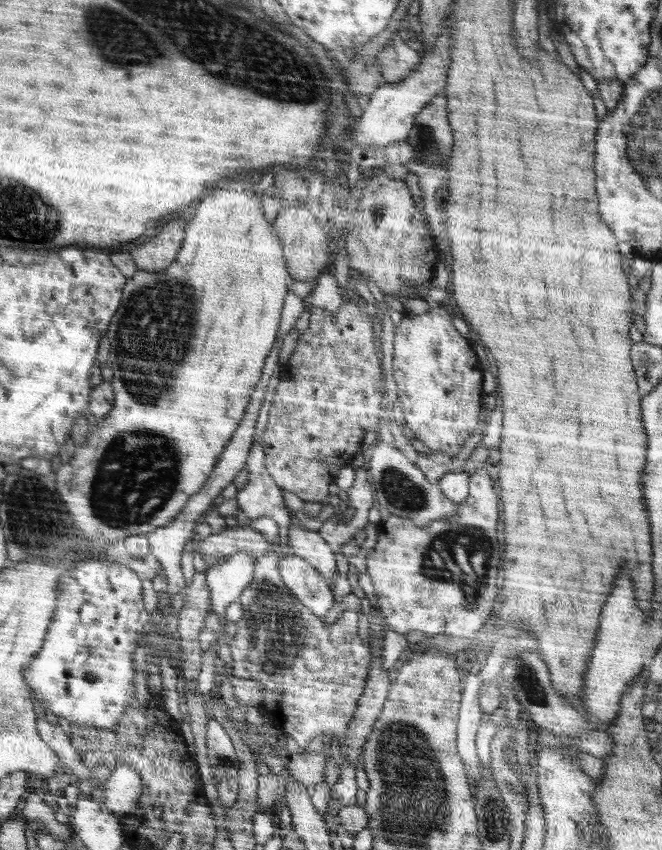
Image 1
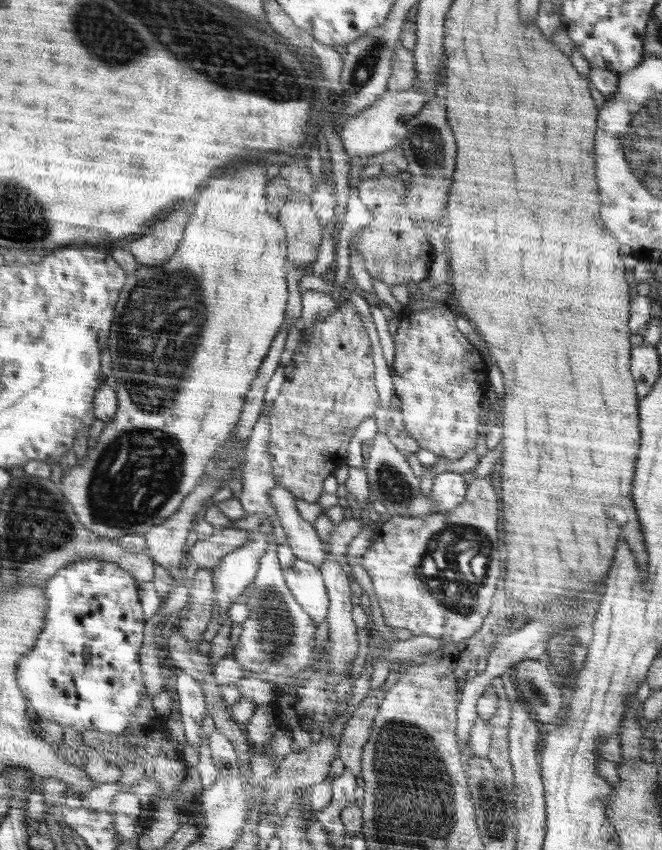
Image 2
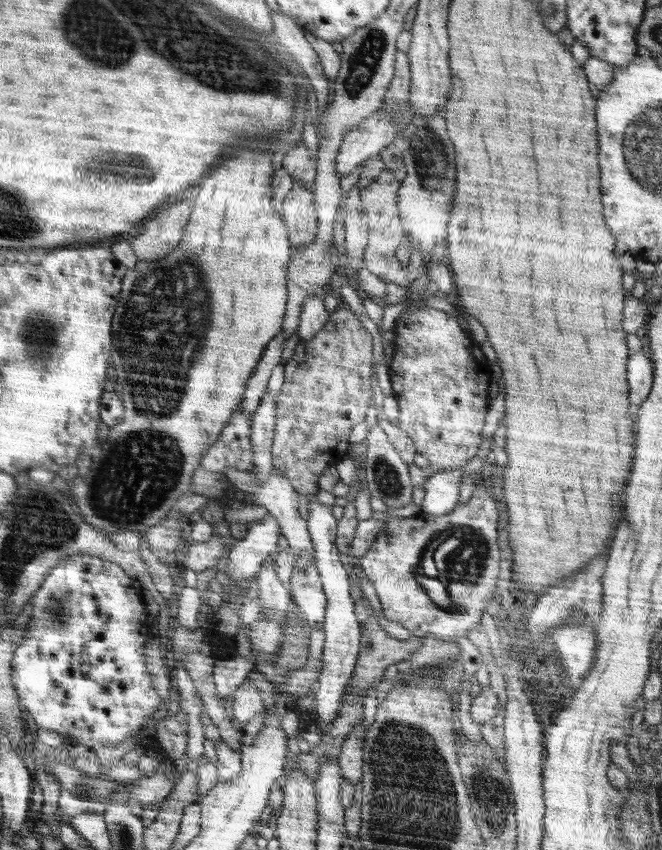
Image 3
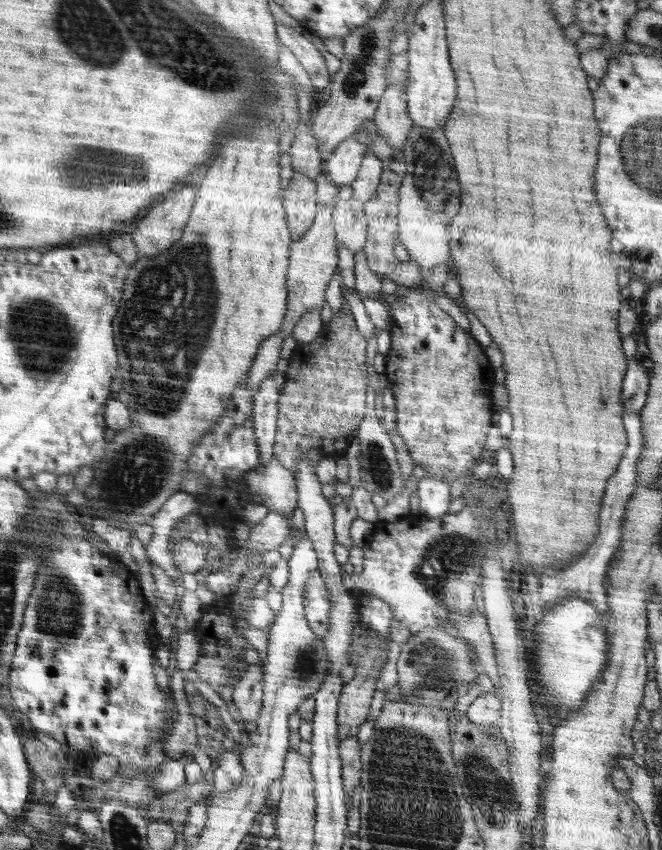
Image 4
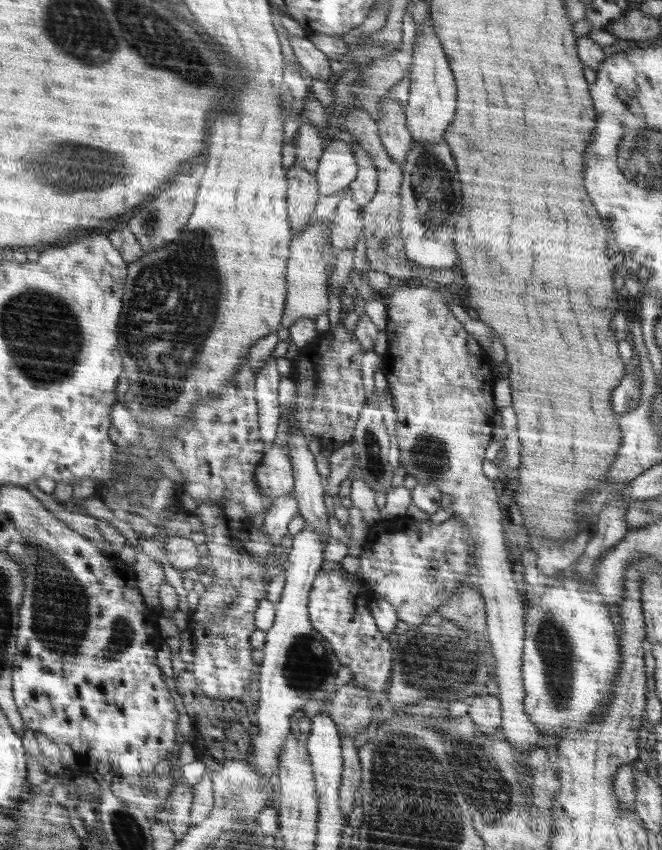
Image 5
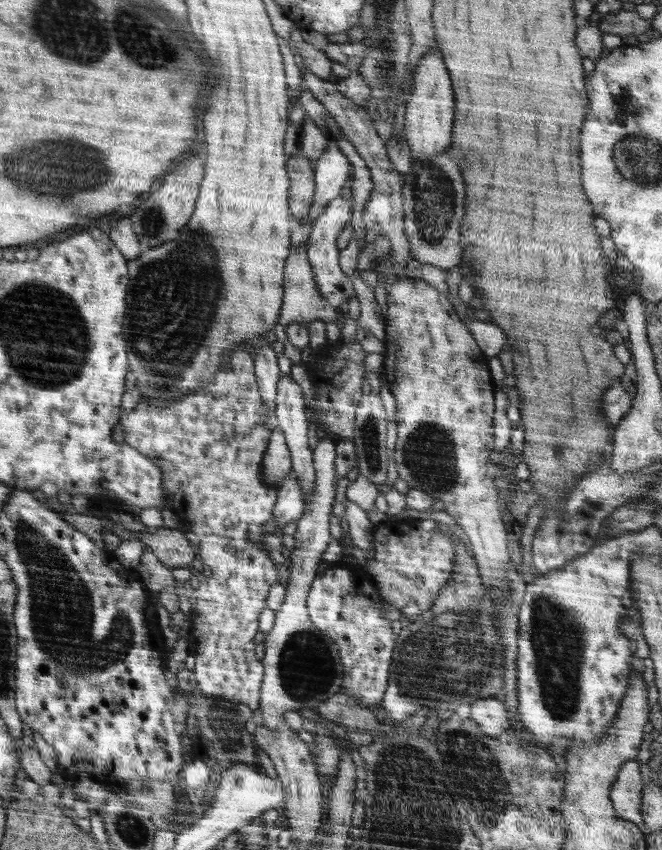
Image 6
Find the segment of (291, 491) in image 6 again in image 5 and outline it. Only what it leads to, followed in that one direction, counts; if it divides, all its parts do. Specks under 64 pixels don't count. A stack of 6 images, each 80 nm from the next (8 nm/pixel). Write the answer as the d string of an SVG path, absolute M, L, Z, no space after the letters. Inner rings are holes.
M295 494L278 496L272 508L265 514L262 532L270 538L271 543L280 545L282 539L289 535L288 523L298 514L298 505Z

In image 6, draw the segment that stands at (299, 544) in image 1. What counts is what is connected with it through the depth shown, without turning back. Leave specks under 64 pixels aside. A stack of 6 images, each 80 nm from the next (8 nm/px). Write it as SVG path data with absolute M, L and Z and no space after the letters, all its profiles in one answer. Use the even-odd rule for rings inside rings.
M277 426L271 432L270 444L267 446L266 458L262 466L264 483L270 483L279 490L291 471L291 454L283 430Z

